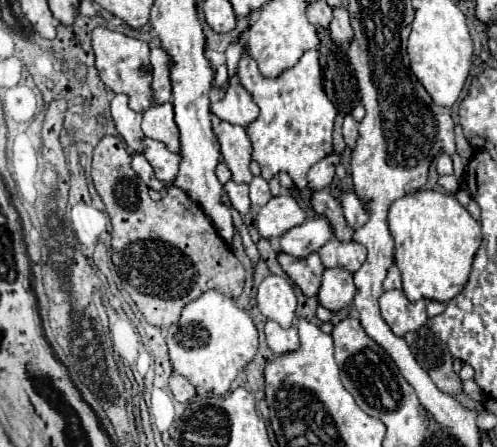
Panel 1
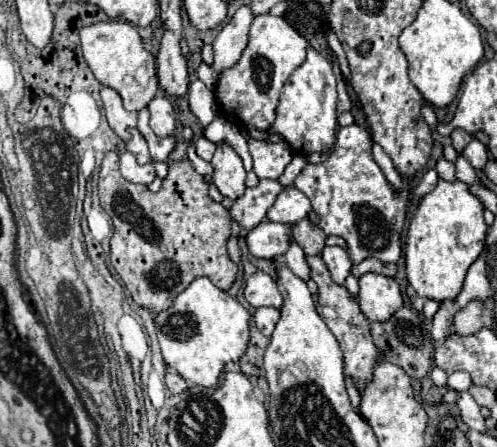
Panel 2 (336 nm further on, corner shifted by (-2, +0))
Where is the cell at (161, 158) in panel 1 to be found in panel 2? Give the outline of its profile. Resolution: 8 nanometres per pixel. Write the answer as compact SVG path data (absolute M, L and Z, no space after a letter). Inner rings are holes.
M137 128L131 130L131 140L125 142L125 150L131 152L131 154L135 154L135 158L137 158L139 164L153 162L151 156L149 156L149 150L147 150L147 142L143 140L143 136L141 136L141 132Z

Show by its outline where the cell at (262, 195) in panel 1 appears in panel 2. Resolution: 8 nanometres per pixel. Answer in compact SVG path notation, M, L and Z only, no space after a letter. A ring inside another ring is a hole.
M249 138L249 152L253 156L253 170L261 180L277 180L293 158L293 150L287 142L273 144Z

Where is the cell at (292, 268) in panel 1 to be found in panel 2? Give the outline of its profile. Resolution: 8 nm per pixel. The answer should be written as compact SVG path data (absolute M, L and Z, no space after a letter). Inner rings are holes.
M307 256L307 262L311 266L311 278L317 282L317 288L319 288L317 314L323 318L323 322L327 324L327 328L331 330L331 334L335 336L335 340L341 346L341 352L345 356L345 376L351 376L353 382L357 384L359 392L363 392L361 388L365 388L371 382L373 368L379 362L377 346L373 344L371 334L369 334L369 320L359 312L359 304L349 294L349 290L331 280L331 274L329 274L325 262L321 260L321 256Z

